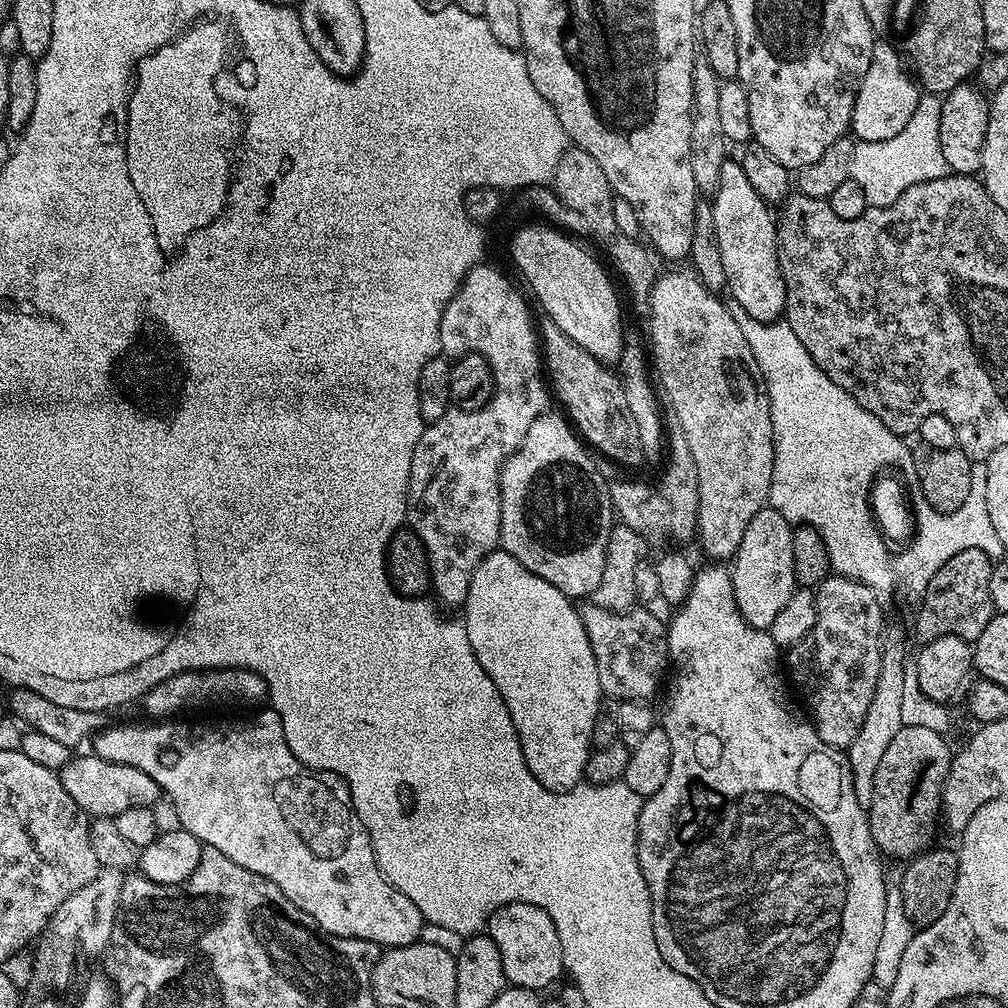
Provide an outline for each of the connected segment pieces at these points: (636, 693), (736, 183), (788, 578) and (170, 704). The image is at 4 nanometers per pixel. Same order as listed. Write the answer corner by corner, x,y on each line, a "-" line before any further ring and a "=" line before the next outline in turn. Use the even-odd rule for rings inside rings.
590,604
590,612
582,612
581,618
599,666
601,691
607,697
610,695
622,702
644,702
654,695
668,672
667,625
657,620
644,606
615,612
603,605
=
725,159
711,206
716,245
722,254
722,270
726,270
726,288
729,293
732,291
731,299
759,324
779,321
784,315
786,286
776,253
776,220
773,213
768,213
769,205
750,186
750,178
746,178
739,159
=
765,506
758,514
754,514
754,518
750,518
750,526
746,526
746,534
742,534
742,542
737,546
736,554
730,561
730,575
736,608
750,626
771,629
774,618
778,616
778,610
782,610
782,606
790,602
792,593
798,587
794,570
793,531
793,525
777,508
=
214,668
202,672
180,672
177,676
166,678
161,684
155,684
151,690
145,692
142,697
144,712
148,718
176,718
179,712
188,712
192,704
199,700
209,700
212,704
256,704
260,699
269,695
268,685
257,672
251,672
249,668

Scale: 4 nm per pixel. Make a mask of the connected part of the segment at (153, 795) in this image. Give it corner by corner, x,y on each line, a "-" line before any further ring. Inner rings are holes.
95,754
73,755
60,765
58,775
66,794
74,798
81,812
92,818
97,816
115,818
118,814
122,814
122,810
152,808
162,796
158,782
154,782
150,774
129,764
115,764
104,760

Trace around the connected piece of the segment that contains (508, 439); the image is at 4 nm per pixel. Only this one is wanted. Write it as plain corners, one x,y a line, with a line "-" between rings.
480,263
478,264
475,268
471,268
470,271
468,271
467,275
464,276
464,283
460,285
460,291
456,293
456,295
453,297
451,302
447,305
447,307
444,308
444,317
440,319
440,342
441,345
447,346
449,344
450,347
452,348
464,348
460,350
467,350
468,352
476,352
480,356
484,357
485,360
488,361
488,367
492,369
492,382
494,385
494,391
492,393
492,396
489,400
486,401
486,403
483,404
482,407
480,407
478,410
474,410
473,412
461,412
459,410
449,410
444,413
444,416
442,418
438,418
437,420
431,421
425,427
424,433
422,433
420,436
416,438
416,449
414,450
414,458
410,462
410,467
408,470
408,491
406,493
406,504
408,507
408,504
412,509
409,510
407,509
406,512
406,520
408,523
408,520
410,523
410,528
411,531
416,533
417,538
424,543
424,553
428,556
428,571
430,573
430,588
431,591
434,593
436,591
436,596
435,599
439,601
441,605
444,604
449,604
450,607
459,609
461,605
464,603
464,599
466,598
466,594
468,593
468,587
470,586
470,578
474,574
474,570
478,567
480,563
484,561
484,557
489,556
493,552
493,550
499,545
500,542
500,470
501,468
504,467
504,462
505,460
508,459
509,456
512,455
513,452
517,452
520,448
520,443
522,442
522,438
526,436
526,430
530,430
530,426
532,423
541,416
541,414
549,407
548,404
548,396
550,400
550,392
549,389
546,387
546,376
545,373
542,371
542,348
541,345
538,343
538,332
537,329
534,327
534,320
532,324
532,316
530,313
528,313
528,304
526,301
523,300
522,297
520,297
520,292
518,289
515,288
514,285
511,284
510,281
507,280
506,277
503,276
502,273
499,272
498,269
496,268
487,268
487,263

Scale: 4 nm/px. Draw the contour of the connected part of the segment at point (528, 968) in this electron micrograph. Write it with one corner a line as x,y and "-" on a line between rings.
526,902
503,904
493,916
488,917
486,932
502,954
504,976
509,985
541,990
550,987
559,978
560,972
562,976
565,971
556,923
550,914
546,914
546,910
538,906

